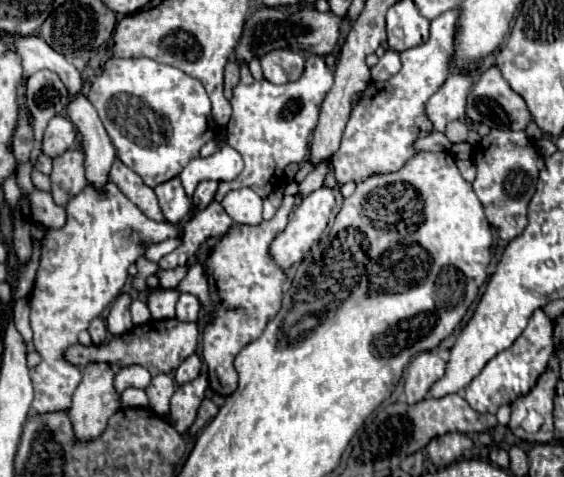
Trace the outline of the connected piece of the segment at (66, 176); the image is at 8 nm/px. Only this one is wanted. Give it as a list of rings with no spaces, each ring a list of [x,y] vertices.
[[[76,148],[56,156],[50,178],[52,178],[54,202],[66,206],[68,200],[78,192],[82,192],[82,188],[88,184],[84,176],[84,152]]]

